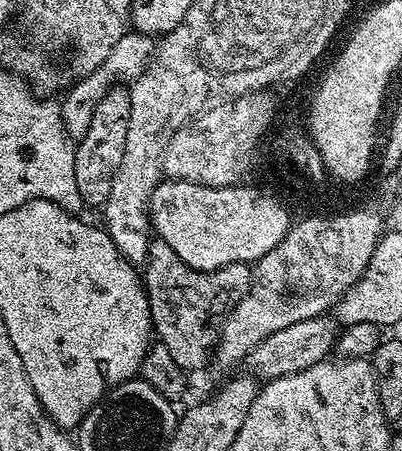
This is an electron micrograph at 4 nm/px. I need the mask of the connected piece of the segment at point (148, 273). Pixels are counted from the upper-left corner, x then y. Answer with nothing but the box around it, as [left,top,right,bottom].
[144,241,251,373]

